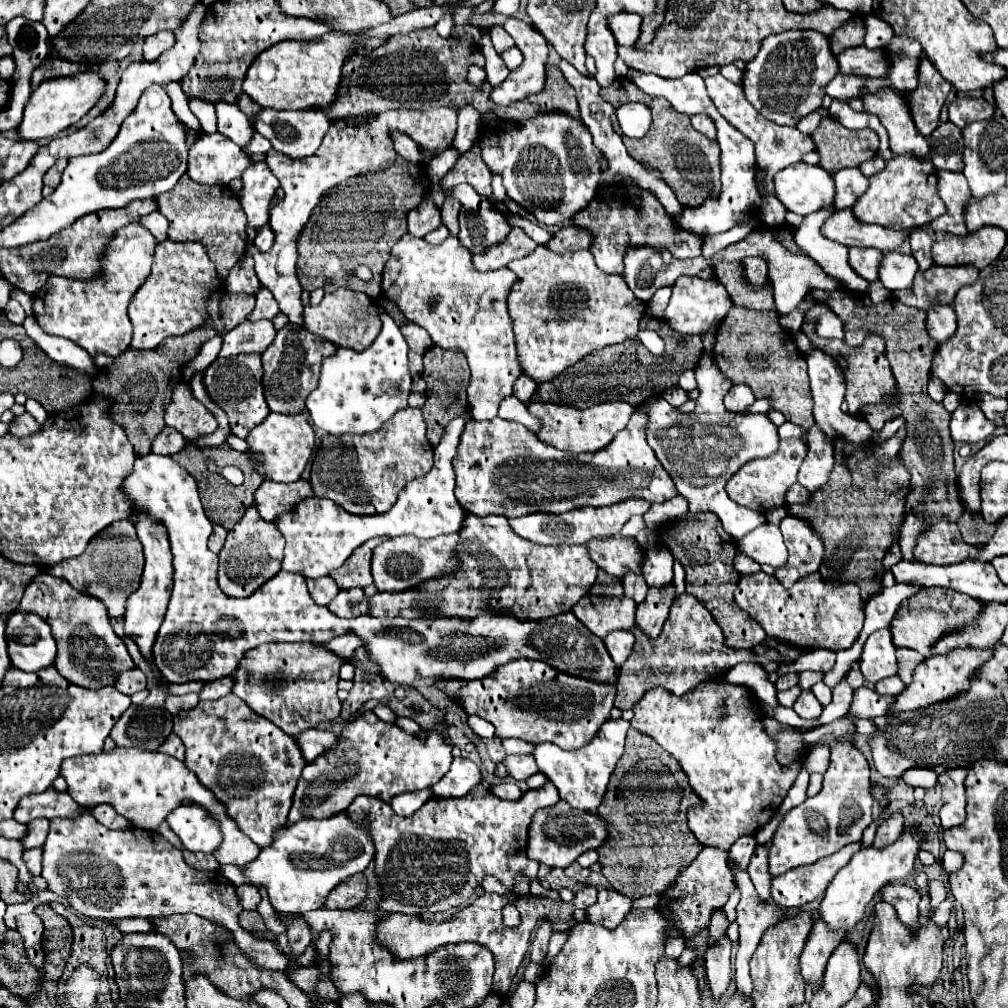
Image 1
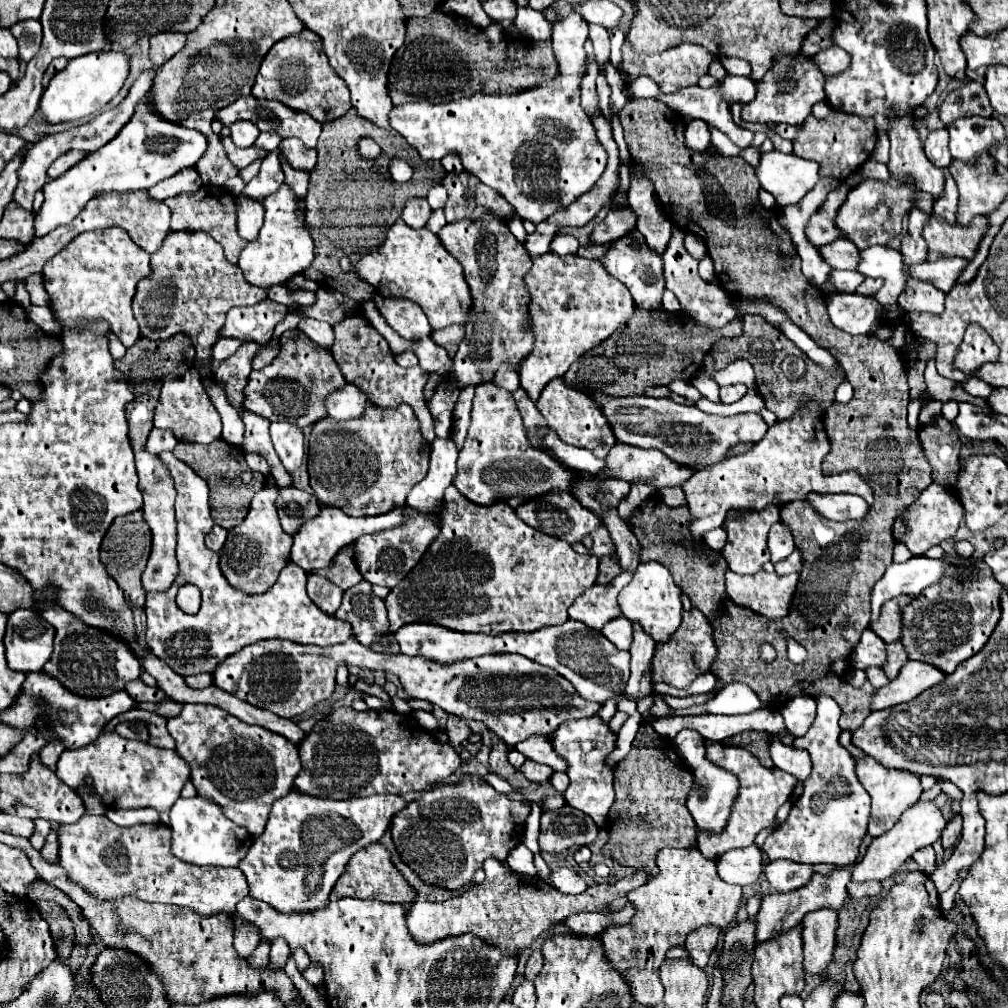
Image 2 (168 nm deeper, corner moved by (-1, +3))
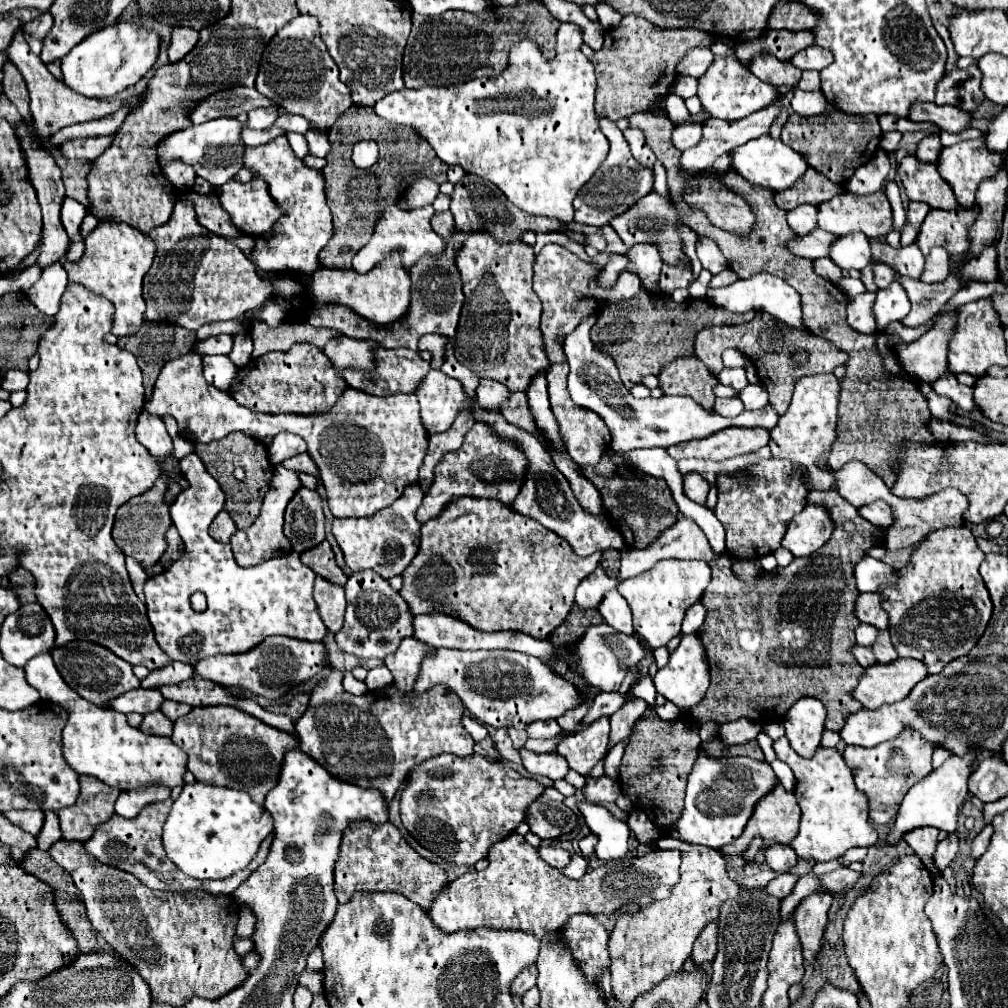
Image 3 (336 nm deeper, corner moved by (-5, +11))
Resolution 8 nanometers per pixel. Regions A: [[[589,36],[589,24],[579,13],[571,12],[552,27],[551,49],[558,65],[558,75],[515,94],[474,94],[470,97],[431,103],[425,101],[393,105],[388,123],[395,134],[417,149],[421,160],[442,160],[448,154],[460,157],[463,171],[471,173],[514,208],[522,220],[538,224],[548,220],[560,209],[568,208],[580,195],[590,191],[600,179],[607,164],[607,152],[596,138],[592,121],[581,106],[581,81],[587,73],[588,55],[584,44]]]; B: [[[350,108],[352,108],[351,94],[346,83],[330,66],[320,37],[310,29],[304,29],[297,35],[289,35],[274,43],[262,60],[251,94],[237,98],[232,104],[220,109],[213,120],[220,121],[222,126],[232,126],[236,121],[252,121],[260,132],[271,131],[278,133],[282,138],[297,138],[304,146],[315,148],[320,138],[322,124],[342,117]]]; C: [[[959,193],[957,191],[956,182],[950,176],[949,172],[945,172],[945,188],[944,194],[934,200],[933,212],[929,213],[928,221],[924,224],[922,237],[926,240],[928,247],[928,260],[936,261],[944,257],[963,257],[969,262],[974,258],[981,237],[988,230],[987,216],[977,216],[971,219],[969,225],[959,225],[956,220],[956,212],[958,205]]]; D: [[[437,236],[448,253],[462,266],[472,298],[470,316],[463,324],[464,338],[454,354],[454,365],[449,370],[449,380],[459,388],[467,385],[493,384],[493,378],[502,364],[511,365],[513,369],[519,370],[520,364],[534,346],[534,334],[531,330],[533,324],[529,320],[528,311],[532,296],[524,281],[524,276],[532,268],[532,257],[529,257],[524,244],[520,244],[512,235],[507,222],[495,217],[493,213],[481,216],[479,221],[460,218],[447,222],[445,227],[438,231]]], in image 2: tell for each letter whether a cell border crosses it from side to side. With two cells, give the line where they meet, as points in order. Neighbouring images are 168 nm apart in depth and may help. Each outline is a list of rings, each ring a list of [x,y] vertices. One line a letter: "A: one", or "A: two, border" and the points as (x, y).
A: one
B: two, border (250, 94), (258, 98), (277, 100), (289, 108), (307, 112), (321, 124)
C: two, border (933, 213), (949, 223), (956, 224)
D: one

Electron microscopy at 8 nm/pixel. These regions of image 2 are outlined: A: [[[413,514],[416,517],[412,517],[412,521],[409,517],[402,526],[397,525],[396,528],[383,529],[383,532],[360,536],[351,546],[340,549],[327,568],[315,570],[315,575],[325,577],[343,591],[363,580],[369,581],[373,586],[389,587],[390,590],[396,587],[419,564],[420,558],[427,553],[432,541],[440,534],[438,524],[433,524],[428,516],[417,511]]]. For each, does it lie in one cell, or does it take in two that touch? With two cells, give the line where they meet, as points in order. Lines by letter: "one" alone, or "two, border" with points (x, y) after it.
A: two, border (351, 546), (352, 557), (363, 579)

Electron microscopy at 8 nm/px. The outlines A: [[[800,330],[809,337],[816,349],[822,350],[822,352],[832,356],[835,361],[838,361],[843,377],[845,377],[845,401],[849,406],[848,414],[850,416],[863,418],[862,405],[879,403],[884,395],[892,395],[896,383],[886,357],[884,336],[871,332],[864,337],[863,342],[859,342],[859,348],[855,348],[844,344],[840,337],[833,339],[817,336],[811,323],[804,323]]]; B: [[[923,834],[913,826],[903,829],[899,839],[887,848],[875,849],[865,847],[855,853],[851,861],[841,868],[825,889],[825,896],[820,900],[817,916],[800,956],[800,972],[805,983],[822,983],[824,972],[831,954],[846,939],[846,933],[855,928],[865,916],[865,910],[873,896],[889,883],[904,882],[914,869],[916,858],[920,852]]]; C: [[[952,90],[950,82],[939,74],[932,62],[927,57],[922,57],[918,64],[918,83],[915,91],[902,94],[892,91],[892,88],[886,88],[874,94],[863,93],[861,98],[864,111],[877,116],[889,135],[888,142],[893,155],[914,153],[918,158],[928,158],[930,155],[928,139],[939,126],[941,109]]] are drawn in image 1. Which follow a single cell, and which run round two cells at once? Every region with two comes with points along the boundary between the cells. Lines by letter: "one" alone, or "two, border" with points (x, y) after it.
A: one
B: two, border (816, 918), (819, 918), (830, 929), (842, 929), (846, 932)
C: two, border (903, 94), (912, 122), (916, 129), (927, 139)

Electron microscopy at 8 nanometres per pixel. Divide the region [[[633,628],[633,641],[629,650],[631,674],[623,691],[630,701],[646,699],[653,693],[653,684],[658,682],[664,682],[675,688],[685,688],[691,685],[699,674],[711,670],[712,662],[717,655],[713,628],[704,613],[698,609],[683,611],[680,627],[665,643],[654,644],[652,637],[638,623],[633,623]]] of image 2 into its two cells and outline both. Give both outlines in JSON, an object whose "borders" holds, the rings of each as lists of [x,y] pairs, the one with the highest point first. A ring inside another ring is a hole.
{"borders":[[[[698,609],[683,611],[681,625],[667,642],[657,644],[652,661],[653,684],[664,682],[677,688],[691,685],[699,674],[711,670],[715,661],[717,648],[713,641],[713,628],[710,621]]],[[[633,623],[633,628],[629,650],[631,674],[623,692],[630,701],[638,702],[653,693],[652,661],[657,644],[638,623]]]]}

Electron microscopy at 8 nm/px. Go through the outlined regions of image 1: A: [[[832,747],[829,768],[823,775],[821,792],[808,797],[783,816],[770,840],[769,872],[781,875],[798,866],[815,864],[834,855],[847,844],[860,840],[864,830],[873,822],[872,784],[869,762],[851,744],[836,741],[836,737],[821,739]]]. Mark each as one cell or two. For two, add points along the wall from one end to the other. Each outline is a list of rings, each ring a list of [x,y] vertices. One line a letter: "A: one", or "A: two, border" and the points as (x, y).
A: one

